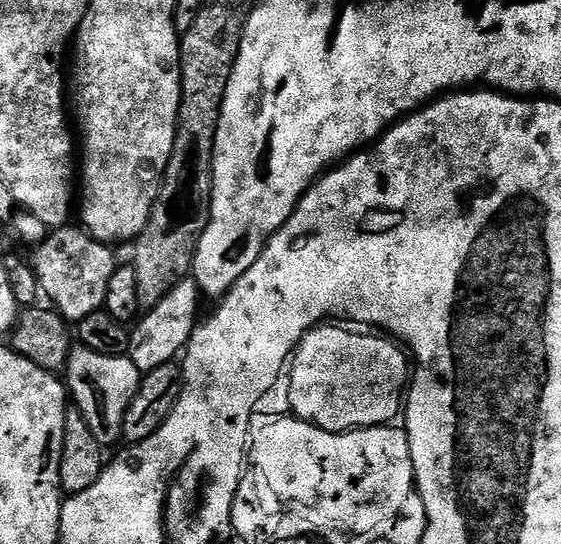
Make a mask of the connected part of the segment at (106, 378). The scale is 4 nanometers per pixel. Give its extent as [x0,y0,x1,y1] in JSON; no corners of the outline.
[66,344,142,447]

